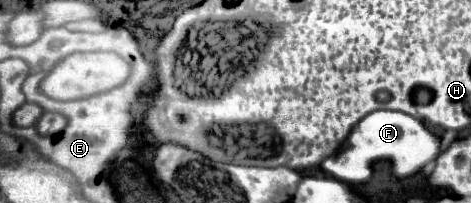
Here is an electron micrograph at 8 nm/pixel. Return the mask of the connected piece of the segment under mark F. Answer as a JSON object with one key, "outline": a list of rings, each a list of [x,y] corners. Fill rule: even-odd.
{"outline":[[[373,111],[351,129],[347,143],[343,143],[335,155],[327,157],[321,163],[321,169],[339,181],[361,185],[371,179],[373,165],[377,161],[389,161],[397,177],[409,177],[419,173],[429,161],[437,157],[439,143],[441,139],[427,131],[425,125],[411,115],[401,111]]]}

